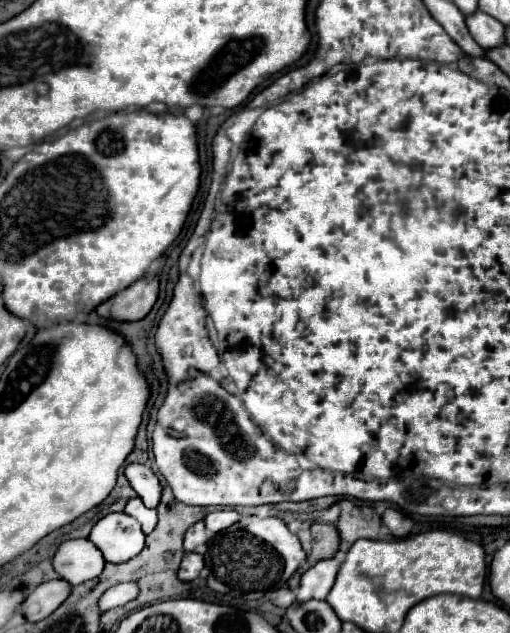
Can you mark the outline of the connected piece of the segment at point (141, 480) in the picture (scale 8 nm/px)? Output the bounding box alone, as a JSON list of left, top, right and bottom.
[125,464,161,508]

